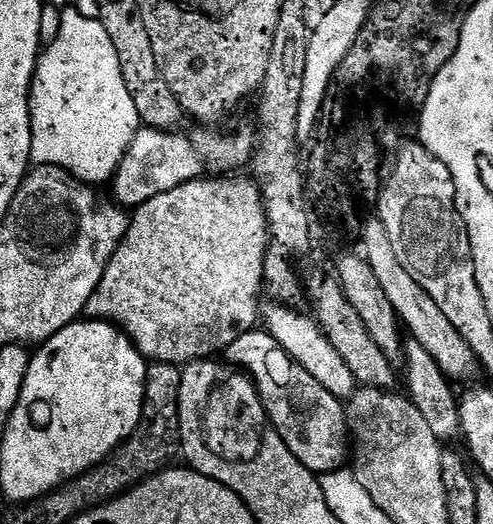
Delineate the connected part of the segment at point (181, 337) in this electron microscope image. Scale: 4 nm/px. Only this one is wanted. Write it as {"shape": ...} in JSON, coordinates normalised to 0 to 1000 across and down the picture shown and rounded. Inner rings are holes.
{"shape":[[[503,338],[497,340],[481,340],[475,347],[416,347],[418,344],[381,347],[363,359],[347,359],[347,366],[331,366],[331,374],[314,374],[314,382],[298,382],[298,389],[276,395],[268,403],[262,433],[249,458],[233,473],[201,534],[201,550],[193,550],[185,573],[172,584],[172,599],[199,615],[227,615],[229,620],[243,622],[262,639],[262,647],[270,651],[280,672],[304,693],[337,691],[369,702],[387,691],[424,687],[446,677],[458,660],[477,656],[485,641],[515,628],[523,620],[525,601],[533,592],[529,553],[533,561],[538,485],[546,477],[548,464],[546,420],[538,410],[538,384],[529,378],[527,357]]]}

